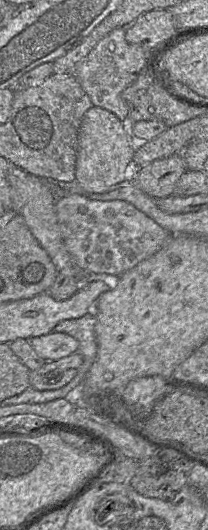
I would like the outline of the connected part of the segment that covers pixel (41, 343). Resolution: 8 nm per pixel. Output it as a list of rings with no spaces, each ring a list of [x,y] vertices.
[[[50,332],[27,340],[35,352],[45,361],[58,360],[78,350],[78,341],[62,332]]]

